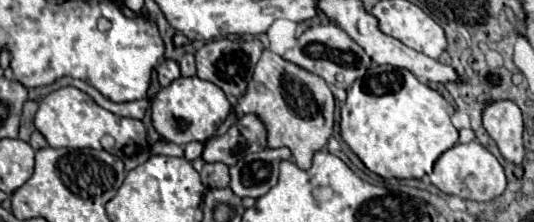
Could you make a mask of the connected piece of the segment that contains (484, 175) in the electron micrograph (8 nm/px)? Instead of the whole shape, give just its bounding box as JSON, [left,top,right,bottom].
[430,141,506,201]

